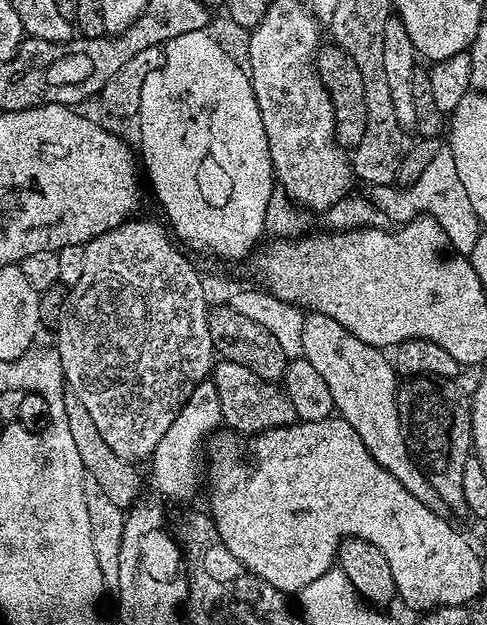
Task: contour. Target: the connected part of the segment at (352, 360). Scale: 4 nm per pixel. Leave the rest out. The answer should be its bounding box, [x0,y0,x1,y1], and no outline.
[301,313,445,513]

